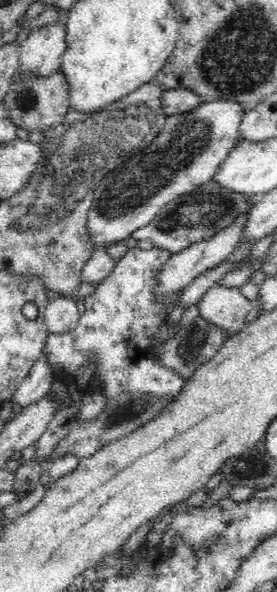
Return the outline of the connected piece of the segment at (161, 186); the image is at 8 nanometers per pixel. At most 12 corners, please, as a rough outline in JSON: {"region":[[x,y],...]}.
{"region":[[237,101],[167,116],[105,175],[86,221],[108,247],[211,181],[239,140]]}

